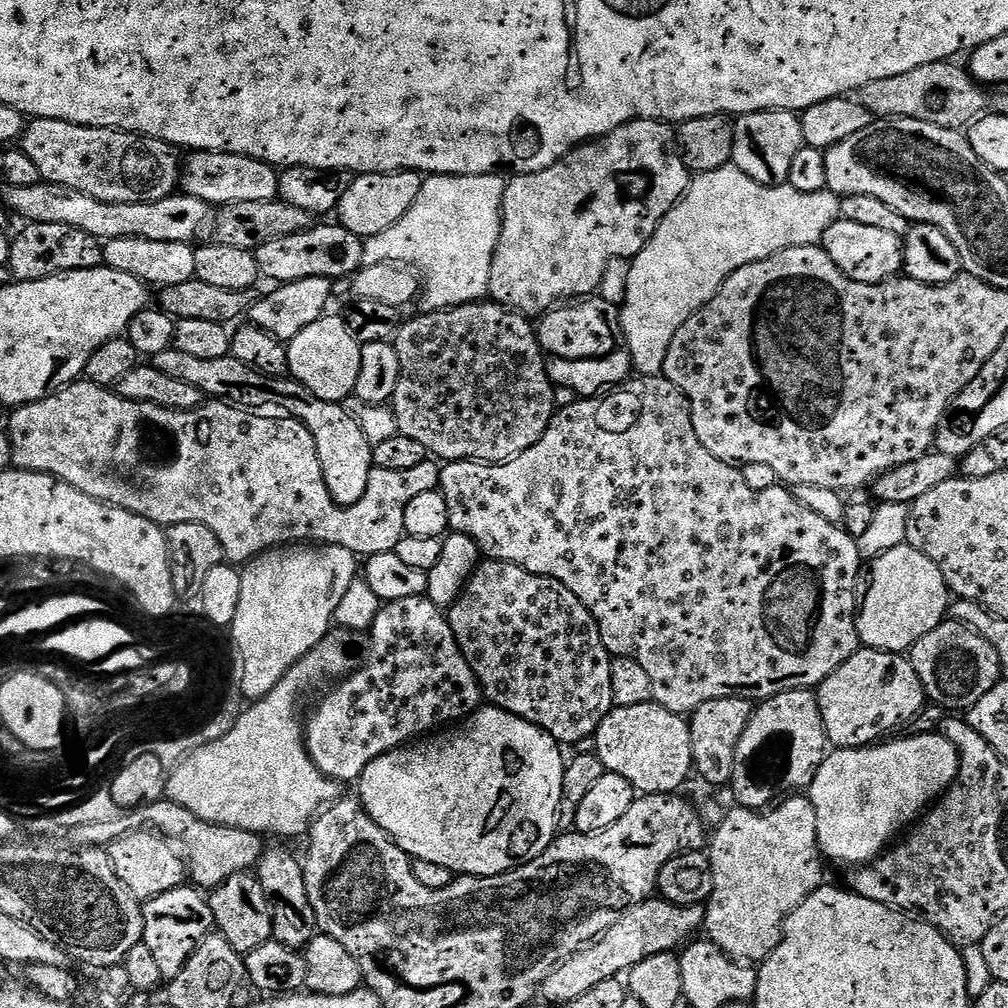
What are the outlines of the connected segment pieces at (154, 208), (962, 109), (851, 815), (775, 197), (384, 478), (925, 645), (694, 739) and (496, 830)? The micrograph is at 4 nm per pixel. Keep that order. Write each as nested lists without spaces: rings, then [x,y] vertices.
[[[43,182],[34,186],[5,187],[3,191],[4,200],[9,204],[7,207],[13,213],[16,211],[21,221],[74,226],[78,230],[86,230],[86,234],[94,234],[94,238],[101,242],[114,238],[146,238],[150,242],[192,244],[195,236],[202,235],[207,228],[209,231],[214,224],[213,205],[202,202],[202,198],[183,194],[173,194],[158,202],[102,202],[98,198],[90,198],[90,194]]]
[[[939,60],[906,74],[894,74],[894,78],[878,78],[878,82],[866,82],[854,94],[854,99],[873,118],[882,120],[917,120],[930,122],[934,126],[967,129],[989,107],[989,97],[984,97],[985,89],[972,79],[971,75],[956,62]]]
[[[905,735],[903,739],[889,739],[866,748],[832,750],[820,763],[820,769],[806,790],[806,795],[818,818],[818,842],[825,861],[833,860],[836,864],[847,866],[872,863],[929,805],[939,800],[956,780],[960,759],[955,746],[945,736]]]
[[[734,166],[701,172],[688,185],[688,193],[678,201],[660,220],[658,230],[646,242],[646,246],[637,256],[631,257],[632,269],[628,272],[628,281],[624,284],[624,304],[620,308],[620,325],[624,328],[624,337],[632,355],[632,367],[642,376],[659,376],[664,371],[666,350],[674,342],[674,334],[742,266],[770,258],[787,248],[819,245],[826,230],[834,226],[840,215],[841,197],[827,190],[814,194],[802,194],[789,184],[779,184],[777,188],[762,186],[754,182],[742,170]]]
[[[77,382],[60,389],[53,396],[47,396],[45,400],[19,405],[13,412],[16,413],[13,414],[12,421],[6,425],[6,431],[12,443],[12,464],[17,469],[50,474],[82,490],[82,494],[90,498],[101,500],[103,504],[112,504],[115,508],[125,508],[126,511],[138,514],[161,526],[198,522],[198,526],[206,526],[206,530],[214,530],[214,538],[218,538],[224,551],[224,560],[233,566],[243,566],[253,556],[259,556],[261,552],[267,552],[270,548],[288,546],[293,542],[307,542],[312,546],[337,544],[350,550],[358,558],[395,552],[398,542],[406,535],[404,531],[406,506],[410,506],[410,502],[413,498],[418,498],[418,494],[435,492],[440,487],[441,465],[432,458],[424,460],[422,466],[413,466],[411,470],[382,470],[373,467],[366,486],[366,494],[362,494],[362,498],[353,508],[341,508],[339,504],[333,502],[330,490],[326,490],[326,478],[322,478],[318,450],[301,420],[293,420],[287,414],[257,414],[252,410],[233,408],[232,405],[223,402],[205,402],[198,408],[179,412],[153,404],[139,404],[133,400],[124,400],[112,388],[99,388],[97,384]]]
[[[953,618],[934,626],[930,634],[918,638],[910,650],[910,659],[924,687],[924,695],[933,704],[952,714],[964,714],[978,702],[978,698],[990,694],[1002,679],[1000,659],[991,639]]]
[[[735,696],[734,698],[714,698],[714,702],[702,702],[702,706],[698,706],[698,710],[690,713],[688,726],[690,747],[693,750],[692,766],[696,776],[700,775],[708,784],[731,785],[738,742],[741,740],[743,732],[746,731],[746,722],[750,722],[753,711],[753,701]]]
[[[481,706],[467,720],[451,730],[437,731],[374,758],[374,762],[370,762],[370,766],[366,766],[366,770],[362,770],[360,775],[358,799],[360,805],[370,814],[370,818],[374,818],[374,822],[382,826],[384,833],[413,861],[421,860],[434,866],[446,866],[446,870],[465,876],[497,876],[510,871],[511,868],[517,868],[520,864],[529,864],[534,858],[538,858],[538,854],[546,851],[556,839],[562,802],[562,778],[566,767],[566,756],[560,752],[563,751],[561,745],[556,743],[556,739],[538,726],[501,708]]]

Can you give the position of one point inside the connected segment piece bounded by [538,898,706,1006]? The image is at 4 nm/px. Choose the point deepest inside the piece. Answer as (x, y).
(656, 925)

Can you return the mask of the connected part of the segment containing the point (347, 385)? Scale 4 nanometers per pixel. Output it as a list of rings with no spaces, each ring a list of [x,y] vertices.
[[[325,314],[318,322],[306,326],[302,334],[287,341],[288,371],[291,379],[296,380],[306,390],[326,402],[341,403],[353,395],[358,382],[358,370],[362,366],[361,345],[350,334],[346,322],[339,316]]]

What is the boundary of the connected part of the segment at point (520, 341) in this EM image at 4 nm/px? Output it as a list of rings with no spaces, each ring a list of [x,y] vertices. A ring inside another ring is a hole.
[[[477,302],[463,304],[457,308],[443,308],[440,312],[416,314],[412,321],[401,323],[399,332],[394,337],[396,353],[398,354],[398,386],[394,390],[390,407],[396,419],[397,433],[406,438],[414,438],[414,442],[422,442],[426,450],[437,461],[451,462],[453,460],[476,460],[479,464],[504,464],[508,460],[518,458],[518,454],[526,454],[542,434],[550,426],[552,417],[556,415],[556,385],[548,377],[544,368],[544,355],[536,337],[533,321],[509,308],[502,308],[495,302]]]

